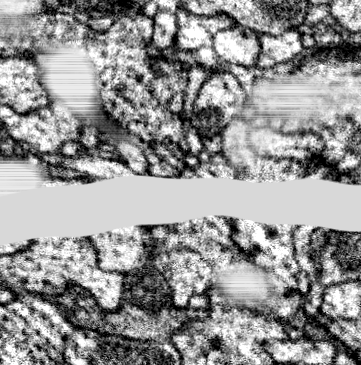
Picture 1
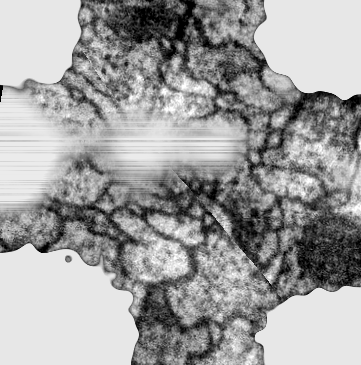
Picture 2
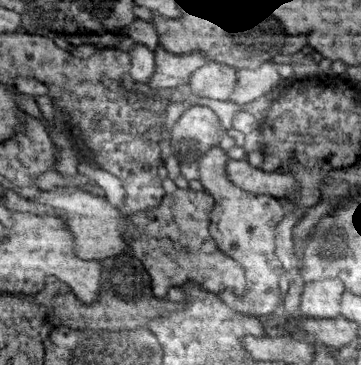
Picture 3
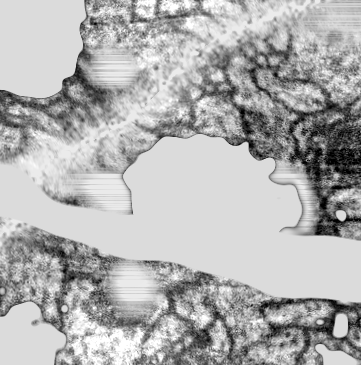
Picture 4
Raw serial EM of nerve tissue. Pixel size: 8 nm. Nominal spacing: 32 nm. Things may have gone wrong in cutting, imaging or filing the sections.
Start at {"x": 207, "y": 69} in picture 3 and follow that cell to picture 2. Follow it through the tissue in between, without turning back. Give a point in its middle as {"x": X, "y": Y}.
{"x": 249, "y": 88}

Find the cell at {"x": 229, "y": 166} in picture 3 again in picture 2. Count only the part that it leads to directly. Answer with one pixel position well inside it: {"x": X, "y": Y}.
{"x": 287, "y": 183}

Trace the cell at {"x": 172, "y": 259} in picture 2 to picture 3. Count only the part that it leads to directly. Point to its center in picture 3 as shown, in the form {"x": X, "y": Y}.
{"x": 94, "y": 225}

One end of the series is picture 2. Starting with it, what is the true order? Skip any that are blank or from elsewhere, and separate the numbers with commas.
2, 4, 1, 3

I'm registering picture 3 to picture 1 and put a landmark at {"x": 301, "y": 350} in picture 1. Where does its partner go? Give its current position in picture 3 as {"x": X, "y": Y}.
{"x": 281, "y": 349}

